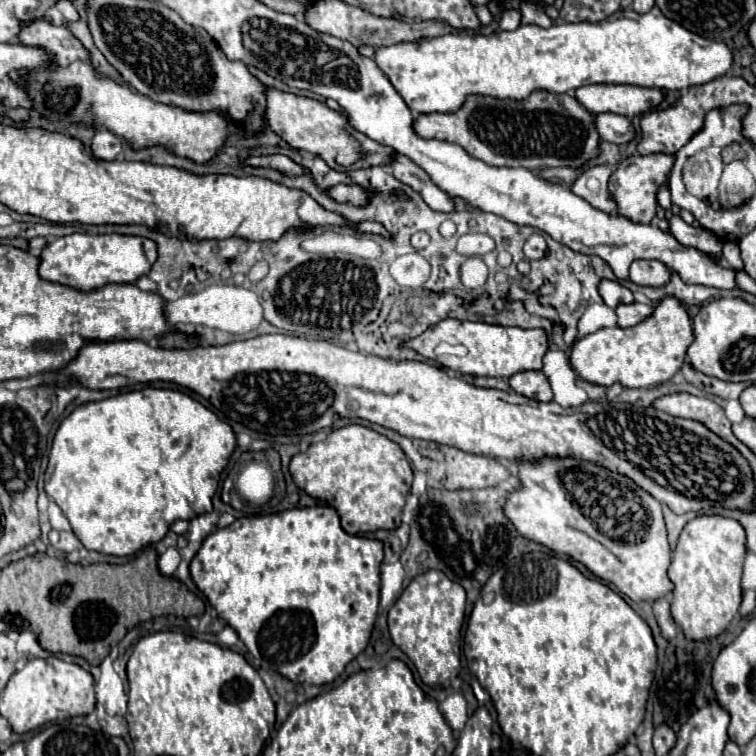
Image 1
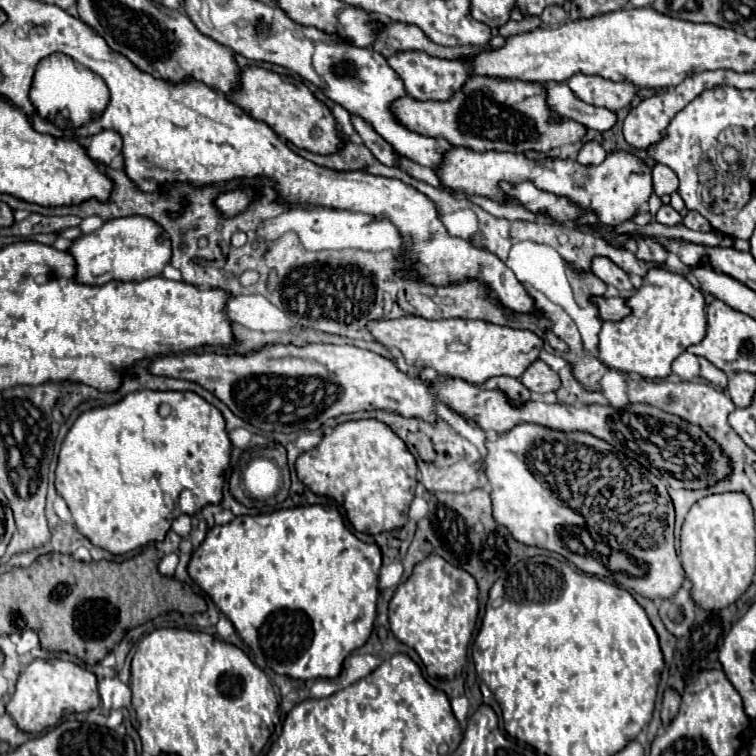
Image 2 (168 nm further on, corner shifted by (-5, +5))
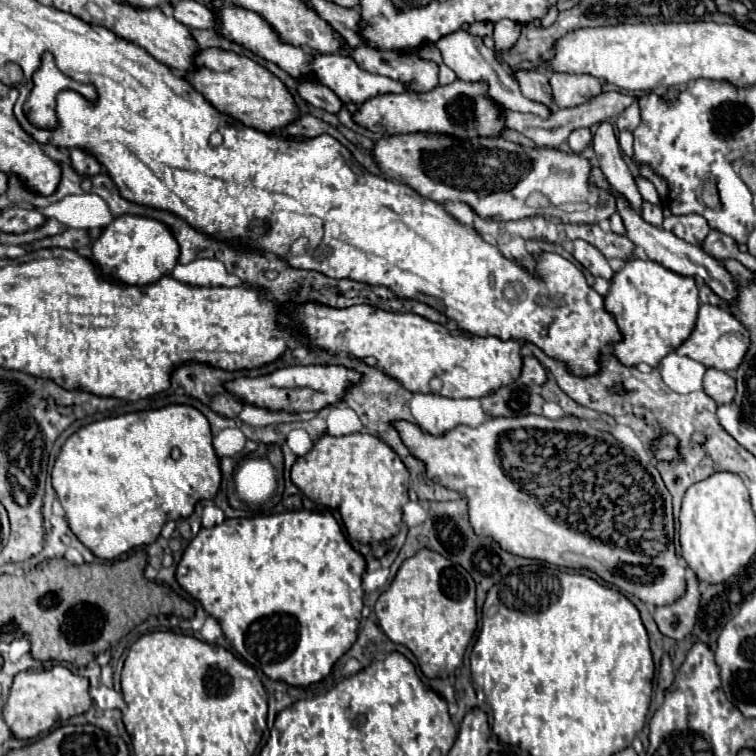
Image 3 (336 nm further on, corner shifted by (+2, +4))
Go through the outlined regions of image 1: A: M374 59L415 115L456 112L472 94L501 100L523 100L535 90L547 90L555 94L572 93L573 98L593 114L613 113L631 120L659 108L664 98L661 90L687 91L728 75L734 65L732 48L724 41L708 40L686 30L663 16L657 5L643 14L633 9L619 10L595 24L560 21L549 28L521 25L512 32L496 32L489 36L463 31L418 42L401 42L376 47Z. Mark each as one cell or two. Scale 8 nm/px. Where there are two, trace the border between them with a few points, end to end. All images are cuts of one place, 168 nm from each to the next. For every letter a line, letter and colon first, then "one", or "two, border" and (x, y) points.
A: two, border (660, 91), (656, 87), (634, 84), (591, 83), (577, 87), (572, 93)

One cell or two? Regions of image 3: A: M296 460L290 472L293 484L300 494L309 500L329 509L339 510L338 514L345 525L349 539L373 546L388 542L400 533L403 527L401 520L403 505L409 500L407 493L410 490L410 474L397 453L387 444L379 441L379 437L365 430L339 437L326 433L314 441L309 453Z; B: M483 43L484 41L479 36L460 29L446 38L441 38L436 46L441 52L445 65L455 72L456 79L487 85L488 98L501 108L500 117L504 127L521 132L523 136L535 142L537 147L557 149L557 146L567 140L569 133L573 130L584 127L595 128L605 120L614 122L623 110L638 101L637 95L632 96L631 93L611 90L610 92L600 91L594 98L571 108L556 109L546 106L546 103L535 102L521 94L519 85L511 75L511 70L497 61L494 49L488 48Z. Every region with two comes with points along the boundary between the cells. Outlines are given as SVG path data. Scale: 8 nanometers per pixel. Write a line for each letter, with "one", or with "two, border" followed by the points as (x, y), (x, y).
A: one
B: two, border (501, 108), (530, 112), (543, 118), (548, 117), (554, 108)

